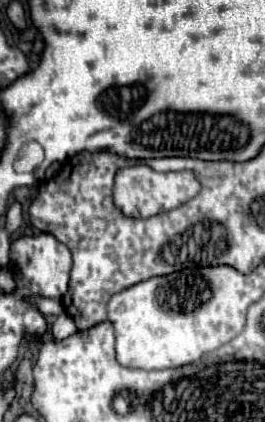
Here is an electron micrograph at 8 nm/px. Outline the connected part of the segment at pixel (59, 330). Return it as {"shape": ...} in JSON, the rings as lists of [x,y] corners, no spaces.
{"shape":[[[61,314],[55,320],[55,324],[53,324],[51,330],[53,330],[53,336],[59,340],[59,338],[67,338],[67,336],[75,334],[77,332],[77,326],[75,326],[75,322],[73,322],[73,318],[69,314]]]}

